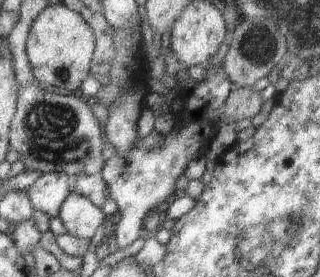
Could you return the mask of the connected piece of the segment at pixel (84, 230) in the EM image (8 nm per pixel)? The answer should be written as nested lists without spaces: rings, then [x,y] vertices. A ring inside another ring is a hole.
[[[73,189],[66,197],[66,200],[61,204],[58,215],[67,233],[78,238],[92,238],[94,234],[96,234],[96,230],[98,230],[102,224],[108,223],[105,218],[106,213],[104,209],[98,208],[89,198],[78,194],[78,192]]]

